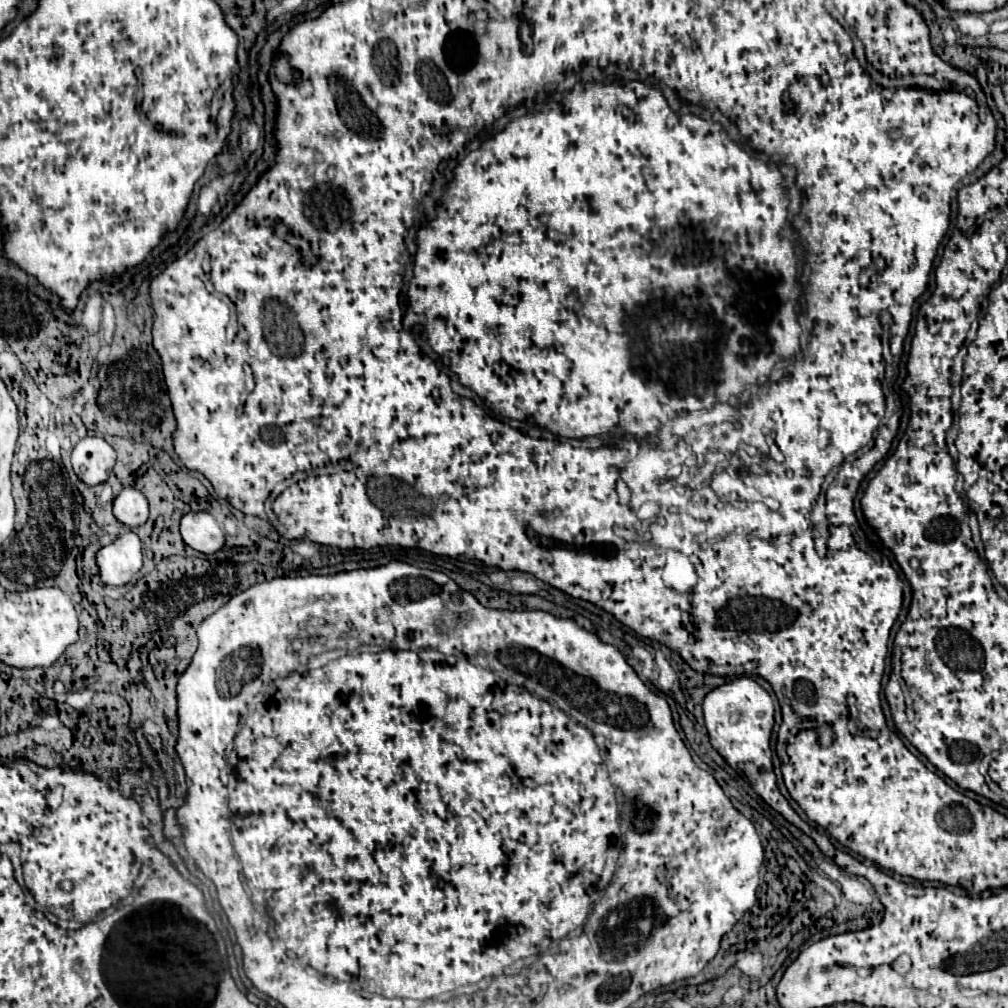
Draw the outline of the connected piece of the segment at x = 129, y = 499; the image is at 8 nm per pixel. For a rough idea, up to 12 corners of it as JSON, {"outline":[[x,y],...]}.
{"outline":[[123,488],[113,516],[125,526],[147,522],[149,506],[135,488]]}

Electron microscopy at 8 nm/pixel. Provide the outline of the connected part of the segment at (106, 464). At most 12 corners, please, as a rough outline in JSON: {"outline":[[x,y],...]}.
{"outline":[[101,436],[73,448],[71,464],[87,486],[103,484],[115,450]]}

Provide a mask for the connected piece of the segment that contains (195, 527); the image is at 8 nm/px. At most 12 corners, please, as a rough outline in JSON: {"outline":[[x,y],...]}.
{"outline":[[209,512],[183,516],[181,536],[193,550],[215,554],[225,536]]}

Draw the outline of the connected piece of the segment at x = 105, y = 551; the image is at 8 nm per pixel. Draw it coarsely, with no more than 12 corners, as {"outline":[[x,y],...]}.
{"outline":[[135,532],[97,552],[101,580],[127,584],[143,566]]}

